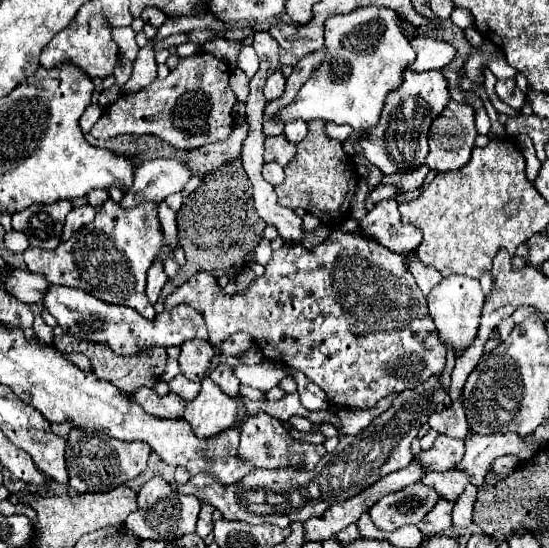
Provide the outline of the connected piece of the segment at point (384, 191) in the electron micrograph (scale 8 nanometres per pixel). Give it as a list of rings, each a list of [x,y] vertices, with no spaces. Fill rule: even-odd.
[[[377,186],[373,192],[371,192],[371,202],[377,204],[381,198],[393,198],[397,194],[397,188],[395,186]]]

